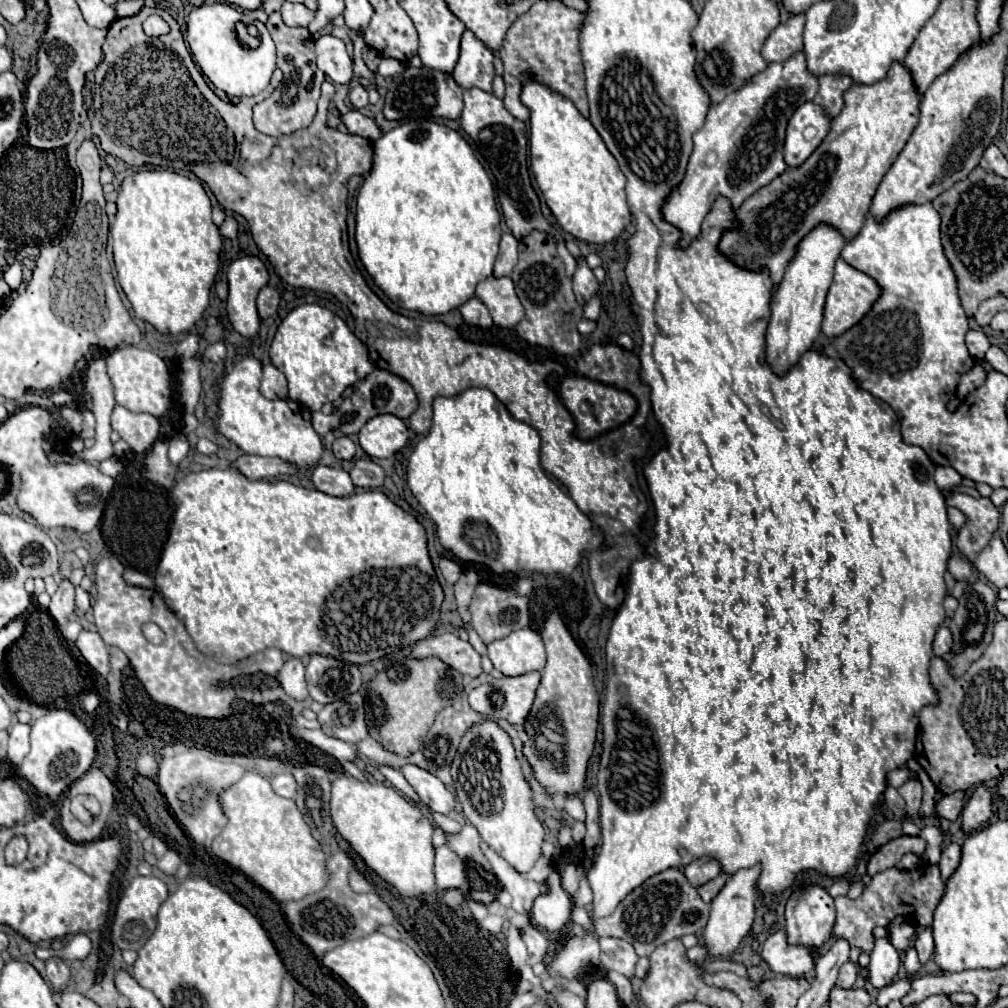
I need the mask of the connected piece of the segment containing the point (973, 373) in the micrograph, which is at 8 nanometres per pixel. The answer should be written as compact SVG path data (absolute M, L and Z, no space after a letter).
M974 366L970 372L966 372L964 376L961 376L956 394L960 400L964 400L972 390L976 390L978 386L982 386L986 380L986 372L982 370L982 366Z

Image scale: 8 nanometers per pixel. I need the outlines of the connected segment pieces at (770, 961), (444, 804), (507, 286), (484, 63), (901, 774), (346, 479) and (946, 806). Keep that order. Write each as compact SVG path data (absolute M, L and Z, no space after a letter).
M778 930L762 944L762 958L778 974L806 976L812 970L814 948L788 944L788 934Z
M404 764L400 768L400 772L408 780L408 784L418 792L420 800L424 804L428 804L434 812L448 814L450 810L454 810L456 800L454 800L452 792L434 774L430 774L428 770L424 770L416 764Z
M490 276L476 286L476 296L490 310L494 324L514 328L524 318L524 308L516 296L514 284L508 276Z
M466 30L462 34L460 58L452 70L452 76L462 88L480 88L484 92L492 92L492 60L492 50L480 38L476 38L472 30Z
M898 768L898 770L892 770L892 772L886 774L886 782L888 782L890 786L898 788L898 786L902 786L910 776L914 776L912 770L908 770L908 768Z
M318 464L312 468L310 482L316 486L316 490L332 496L350 496L354 492L354 484L348 472L342 468L330 468Z
M954 792L950 796L942 796L942 800L936 804L936 810L932 812L932 820L944 818L948 822L954 822L960 816L960 810L964 806L964 792Z

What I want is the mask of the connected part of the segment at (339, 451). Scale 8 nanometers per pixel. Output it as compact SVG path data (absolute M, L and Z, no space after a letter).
M340 436L334 440L332 444L332 454L338 458L338 460L352 460L356 452L356 444L348 438L348 436Z

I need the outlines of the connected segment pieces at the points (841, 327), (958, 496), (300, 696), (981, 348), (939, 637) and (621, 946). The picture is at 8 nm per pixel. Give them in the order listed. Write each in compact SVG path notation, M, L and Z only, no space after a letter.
M838 258L836 268L834 268L834 280L832 280L832 286L830 286L828 296L826 296L822 332L828 338L836 338L836 336L844 334L848 328L856 326L870 312L870 308L876 304L876 300L880 296L882 296L882 288L876 284L874 278L870 278L868 274L852 268L842 258Z
M962 492L946 494L946 504L956 506L968 518L968 522L958 532L958 550L962 556L974 562L980 550L996 534L1000 512L994 508L994 504L988 498L974 500L972 496L962 494Z
M288 658L282 670L278 672L276 680L290 698L298 702L304 702L308 698L308 686L304 680L304 664L300 658Z
M970 330L966 334L966 346L968 346L970 356L974 360L984 360L984 354L986 354L986 350L990 346L990 340L982 330Z
M940 626L934 638L934 654L944 656L946 652L950 652L950 646L952 646L952 634L946 626Z
M600 938L600 964L606 970L614 970L624 974L626 978L634 976L634 966L636 966L636 950L632 944L626 940L616 940L616 938Z

